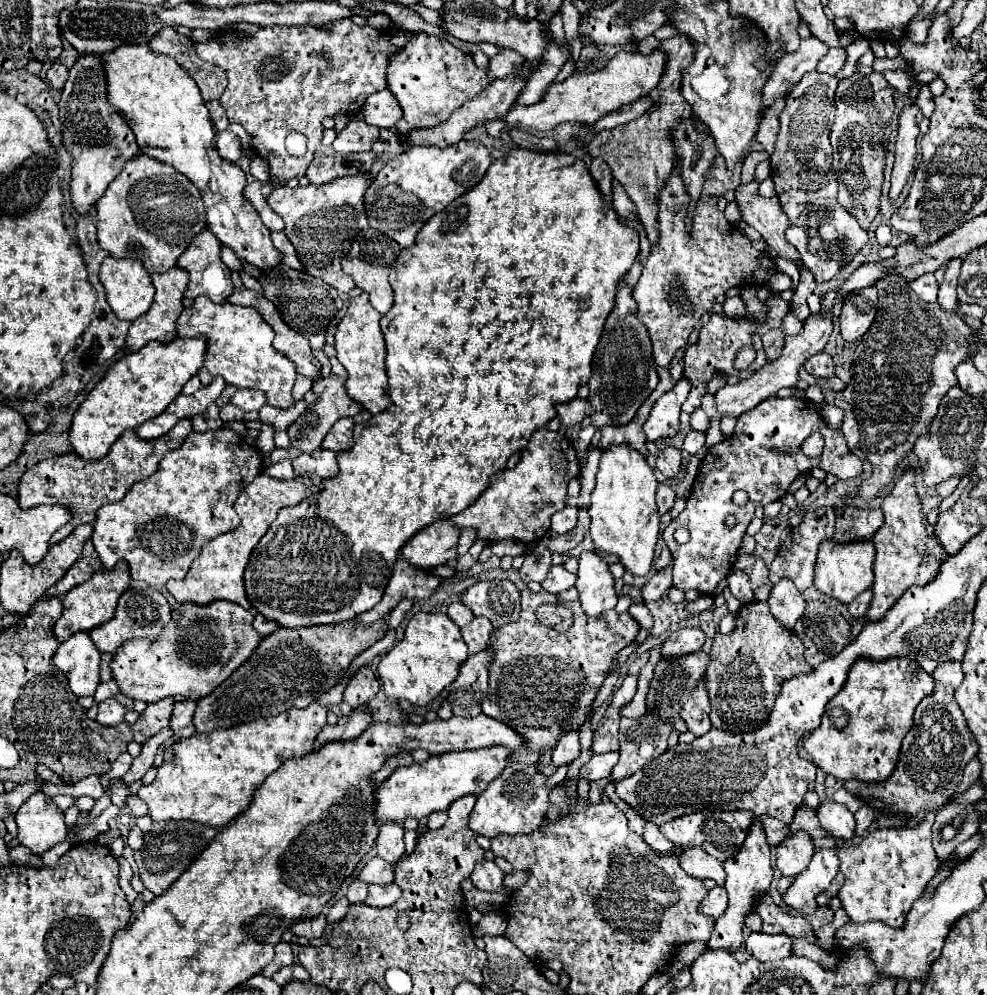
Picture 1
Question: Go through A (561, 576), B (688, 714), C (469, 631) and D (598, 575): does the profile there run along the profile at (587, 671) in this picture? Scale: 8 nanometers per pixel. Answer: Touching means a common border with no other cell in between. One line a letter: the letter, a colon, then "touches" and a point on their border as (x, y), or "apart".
A: touches (548, 592)
B: apart
C: touches (488, 639)
D: touches (589, 615)

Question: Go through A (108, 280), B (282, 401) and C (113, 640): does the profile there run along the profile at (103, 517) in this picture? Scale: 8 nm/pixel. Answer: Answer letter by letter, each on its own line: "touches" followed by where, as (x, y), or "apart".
A: apart
B: apart
C: touches (146, 582)

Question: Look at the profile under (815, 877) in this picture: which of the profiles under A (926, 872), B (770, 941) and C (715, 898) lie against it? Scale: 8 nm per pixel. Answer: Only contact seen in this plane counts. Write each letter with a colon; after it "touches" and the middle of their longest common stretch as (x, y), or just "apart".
A: touches (838, 859)
B: apart
C: apart

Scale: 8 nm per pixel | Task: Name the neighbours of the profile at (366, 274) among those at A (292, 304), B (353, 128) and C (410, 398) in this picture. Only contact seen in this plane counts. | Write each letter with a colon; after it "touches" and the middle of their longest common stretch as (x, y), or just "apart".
A: apart
B: apart
C: touches (390, 283)

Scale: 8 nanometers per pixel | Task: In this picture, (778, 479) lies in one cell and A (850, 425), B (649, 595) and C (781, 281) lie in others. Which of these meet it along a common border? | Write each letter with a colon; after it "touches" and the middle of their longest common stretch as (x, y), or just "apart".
A: touches (846, 440)
B: touches (671, 574)
C: apart

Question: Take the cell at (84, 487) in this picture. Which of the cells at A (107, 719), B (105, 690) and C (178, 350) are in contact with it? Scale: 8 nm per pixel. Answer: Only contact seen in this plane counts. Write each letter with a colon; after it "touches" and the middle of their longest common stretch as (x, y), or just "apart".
A: apart
B: apart
C: touches (108, 450)

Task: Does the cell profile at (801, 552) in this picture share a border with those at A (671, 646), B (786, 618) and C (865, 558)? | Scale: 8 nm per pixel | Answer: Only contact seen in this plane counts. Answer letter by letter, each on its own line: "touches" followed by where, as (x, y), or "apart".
A: apart
B: touches (792, 581)
C: touches (816, 558)

